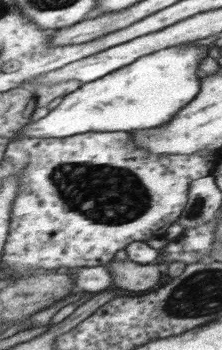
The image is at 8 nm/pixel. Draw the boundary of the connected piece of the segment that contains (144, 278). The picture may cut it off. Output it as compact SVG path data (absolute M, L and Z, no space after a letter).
M128 258L122 261L113 259L105 266L112 277L112 283L125 292L150 291L160 282L160 270L155 262L142 265L134 264Z

